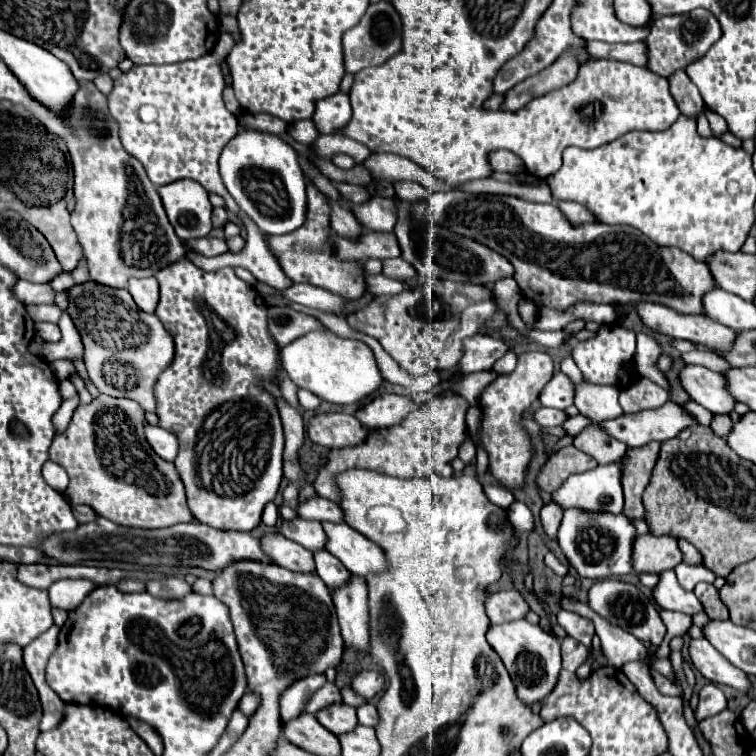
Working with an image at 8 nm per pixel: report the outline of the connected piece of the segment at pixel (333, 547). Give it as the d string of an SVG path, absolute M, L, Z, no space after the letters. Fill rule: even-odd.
M321 522L323 530L327 534L327 550L341 560L341 564L357 576L367 578L367 574L371 574L371 570L375 572L383 572L387 570L387 560L383 550L367 540L363 534L359 534L357 530L353 530L349 524L339 522Z

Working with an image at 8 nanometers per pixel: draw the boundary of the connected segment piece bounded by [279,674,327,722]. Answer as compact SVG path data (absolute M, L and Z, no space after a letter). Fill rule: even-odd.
M313 674L307 678L299 678L299 682L293 682L287 690L283 690L283 696L279 696L281 720L287 722L291 718L297 718L303 712L309 696L317 692L323 686L323 682L327 682L325 674Z

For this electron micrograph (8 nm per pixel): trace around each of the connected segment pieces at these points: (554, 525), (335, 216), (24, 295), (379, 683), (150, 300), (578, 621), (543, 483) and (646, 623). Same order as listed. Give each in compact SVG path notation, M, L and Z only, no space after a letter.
M549 502L541 508L541 524L543 524L543 530L549 536L549 540L557 540L557 530L559 530L561 518L563 518L563 512L559 510L559 506L555 502Z
M333 200L329 202L329 206L331 206L331 228L337 234L345 238L357 238L363 232L363 226L355 220L355 216L351 214L351 210L347 210L347 206L341 208L339 202Z
M19 280L15 286L15 296L23 304L45 304L45 302L53 302L55 292L45 284L33 284L33 282Z
M365 670L365 672L359 672L353 680L351 680L351 688L357 696L365 698L365 700L371 700L373 696L377 696L385 686L385 680L383 676L377 672L377 670Z
M131 278L127 290L143 312L155 312L159 302L159 284L155 278Z
M559 610L557 612L557 622L561 628L565 628L565 632L579 640L585 646L591 646L591 638L595 636L595 628L591 626L591 620L575 614L575 612L567 612L567 610Z
M565 446L541 466L535 484L545 492L555 492L571 474L591 470L595 466L597 462L591 456L577 450L575 446Z
M601 580L595 582L589 590L589 606L597 612L609 618L613 624L621 626L623 630L635 634L635 638L649 642L653 646L661 646L665 638L665 624L659 618L659 612L655 610L653 602L633 584L619 582L619 580Z

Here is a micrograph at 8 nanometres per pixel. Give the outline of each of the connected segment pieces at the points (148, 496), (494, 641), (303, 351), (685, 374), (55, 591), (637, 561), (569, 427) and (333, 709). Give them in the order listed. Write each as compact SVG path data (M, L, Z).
M99 394L91 404L79 404L69 428L55 436L49 458L63 466L69 474L69 488L65 490L65 498L69 504L85 504L95 510L95 514L131 528L167 528L179 522L195 520L193 514L187 510L185 500L185 486L171 462L159 458L145 440L143 434L143 408L137 402L127 398L111 398Z
M521 618L517 622L491 624L487 630L487 640L507 666L513 682L517 684L517 696L523 702L535 704L551 694L561 670L561 644L557 638L545 634L537 624Z
M313 330L287 344L281 350L281 364L289 378L305 390L311 390L321 400L329 400L333 404L353 404L367 398L375 392L383 378L375 364L375 356L371 348L359 340L349 340L333 334L331 330Z
M687 364L679 372L679 382L691 400L713 414L729 414L733 410L733 396L723 386L723 374L705 366Z
M87 578L57 580L49 588L49 600L53 606L59 606L59 608L75 608L83 602L83 598L93 588L95 588L95 582L87 580Z
M653 534L635 536L633 562L631 562L635 572L659 574L661 570L675 568L681 560L683 560L681 550L679 550L675 538L653 536Z
M577 414L577 416L573 416L573 418L567 418L567 422L563 422L561 428L565 430L565 436L575 436L575 434L579 434L589 422L591 422L589 418Z
M331 704L331 706L325 706L323 710L319 710L315 714L315 718L329 730L333 732L335 736L339 734L345 734L345 732L351 732L355 726L357 726L357 714L355 714L355 708L349 706L349 704Z

